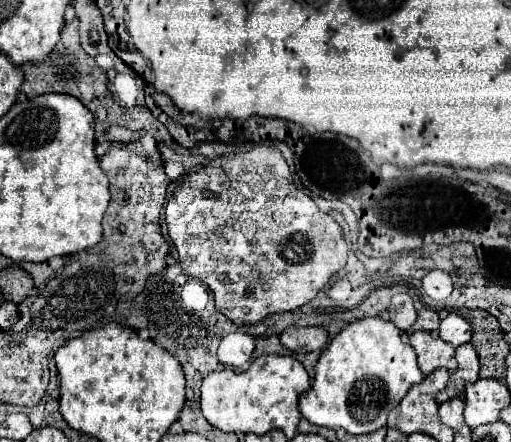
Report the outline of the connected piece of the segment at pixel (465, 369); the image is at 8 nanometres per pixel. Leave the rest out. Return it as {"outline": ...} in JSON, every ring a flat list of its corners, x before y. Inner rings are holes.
{"outline":[[462,344,456,348,456,360,458,360,458,370,450,374,448,386,438,392,436,402,442,404,450,398,462,396,464,394,464,384,466,382,476,382,478,380,478,354,474,352,472,344]]}

